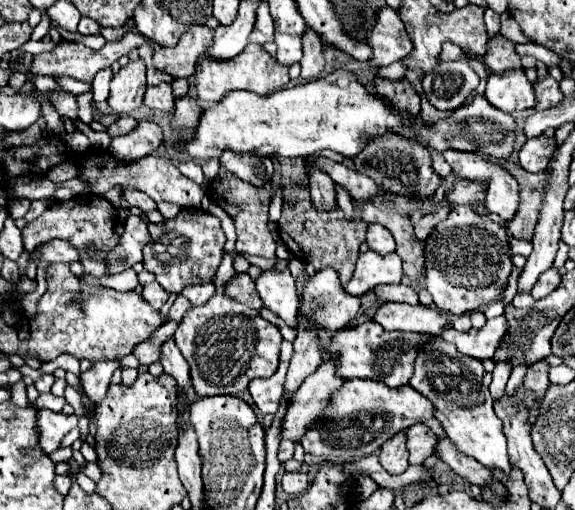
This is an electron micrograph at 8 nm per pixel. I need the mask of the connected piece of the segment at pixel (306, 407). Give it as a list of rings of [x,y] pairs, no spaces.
[[[326,359],[322,367],[318,367],[296,391],[296,397],[288,407],[288,415],[284,417],[282,439],[300,441],[308,429],[308,423],[314,423],[320,411],[328,405],[328,395],[336,391],[340,383],[344,383],[344,379],[334,375],[334,367],[336,365]]]

